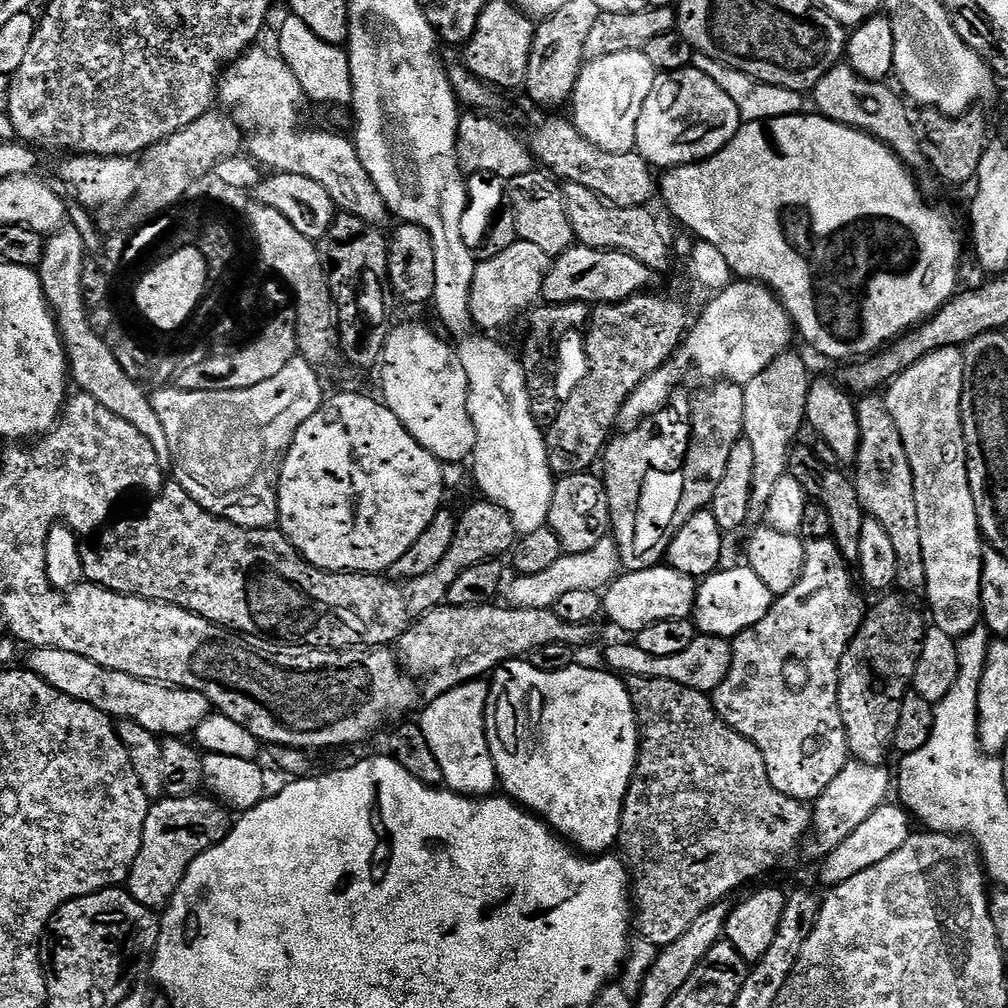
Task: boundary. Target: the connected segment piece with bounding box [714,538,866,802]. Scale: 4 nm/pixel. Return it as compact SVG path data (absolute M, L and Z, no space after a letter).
M834 539L811 541L806 550L806 566L798 586L794 586L794 590L790 590L785 596L775 597L773 606L766 614L766 618L762 618L762 622L758 622L753 628L748 628L735 637L732 652L732 671L729 672L727 679L722 682L722 686L716 689L714 693L716 710L724 717L724 721L736 732L750 738L750 742L754 742L758 746L758 750L762 750L774 790L778 790L795 800L815 802L824 793L826 786L830 786L830 782L834 782L834 778L838 778L842 766L846 766L850 759L846 726L842 722L842 710L840 709L840 663L844 660L846 650L852 645L856 631L864 623L866 604L860 601L860 596L856 593L855 586L852 585L852 576L848 573L848 566L850 566L849 561L840 552L840 548L836 545Z

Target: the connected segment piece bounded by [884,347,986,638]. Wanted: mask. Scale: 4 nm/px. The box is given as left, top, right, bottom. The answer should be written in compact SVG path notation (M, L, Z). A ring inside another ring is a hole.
M946 347L940 351L936 351L933 355L927 355L926 358L920 359L918 363L915 363L910 370L903 372L900 376L897 376L892 383L887 387L884 396L884 401L887 409L890 410L891 417L894 418L894 422L898 426L898 430L902 434L902 442L906 446L906 454L910 466L912 467L912 473L916 479L917 489L922 493L924 501L920 503L920 520L919 528L922 530L922 548L923 554L926 558L926 576L928 582L926 585L926 593L928 592L928 600L932 603L932 616L934 619L935 627L941 628L947 636L953 638L961 638L967 635L968 632L974 630L974 628L981 623L982 613L980 611L980 591L982 590L982 562L986 555L986 548L984 545L984 538L980 531L980 517L979 517L979 505L978 496L973 484L972 477L968 468L968 448L967 437L964 435L964 426L966 423L965 417L960 416L961 410L964 410L964 399L966 396L967 385L967 364L964 360L964 353L960 348Z

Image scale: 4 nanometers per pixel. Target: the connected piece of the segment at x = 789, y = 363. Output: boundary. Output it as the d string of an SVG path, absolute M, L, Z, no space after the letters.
M789 350L783 352L777 360L772 362L770 366L766 366L766 370L762 370L762 374L758 374L758 378L754 378L750 383L743 385L745 392L745 422L743 435L750 442L750 446L754 446L754 482L752 483L752 507L756 510L767 509L768 503L771 500L771 494L774 492L774 486L777 485L778 480L783 476L789 475L788 460L791 458L791 452L794 445L797 443L796 435L803 430L804 424L806 428L806 421L810 416L810 409L808 407L808 395L810 394L810 386L812 385L813 377L808 376L808 364L802 357L796 353L796 350Z

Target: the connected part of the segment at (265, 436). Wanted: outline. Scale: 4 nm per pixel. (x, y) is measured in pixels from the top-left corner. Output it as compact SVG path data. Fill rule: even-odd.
M297 358L282 370L282 374L274 374L270 382L258 382L258 386L242 390L184 392L175 386L160 386L155 389L156 393L151 393L154 410L166 430L171 463L176 463L177 470L185 476L183 479L191 485L192 496L205 510L243 528L271 528L279 521L280 476L286 455L280 444L287 445L299 436L301 426L325 403L319 374L307 360Z

